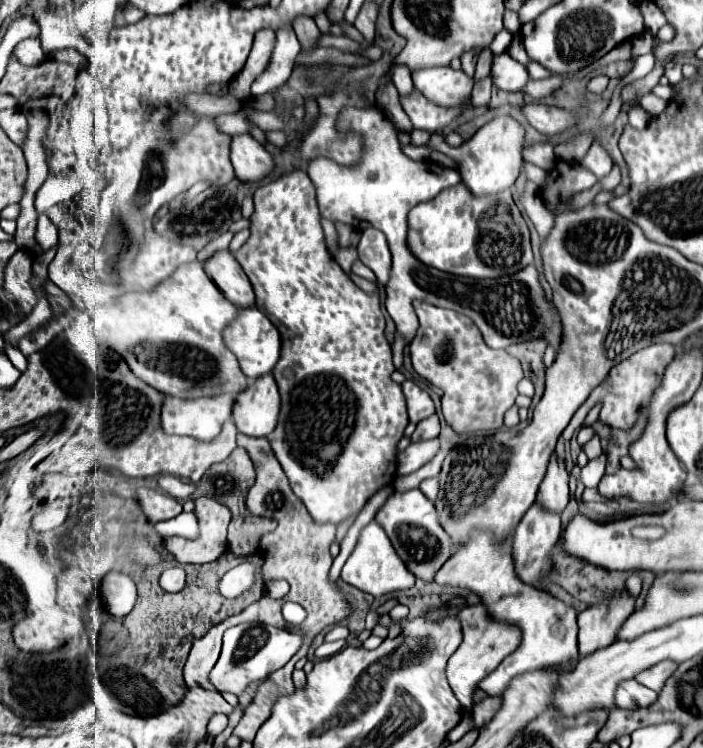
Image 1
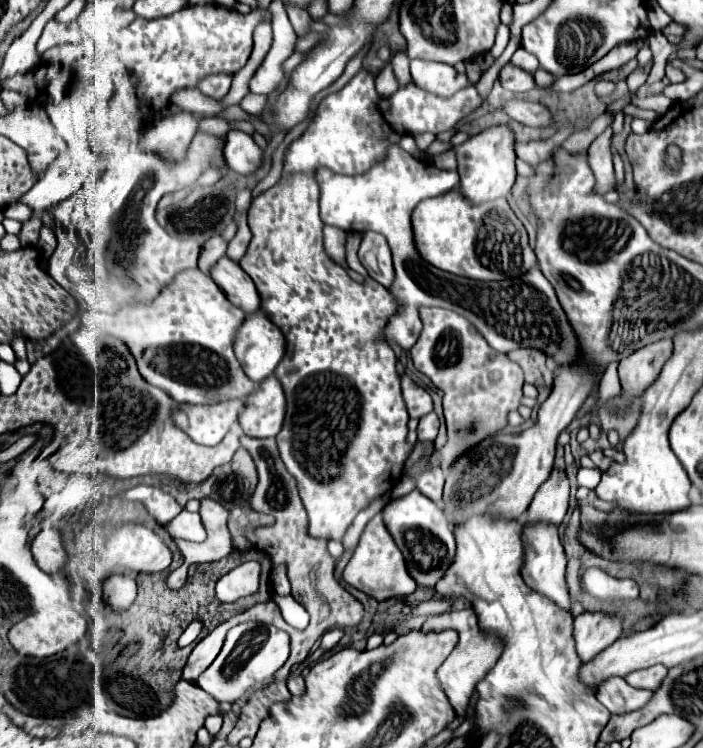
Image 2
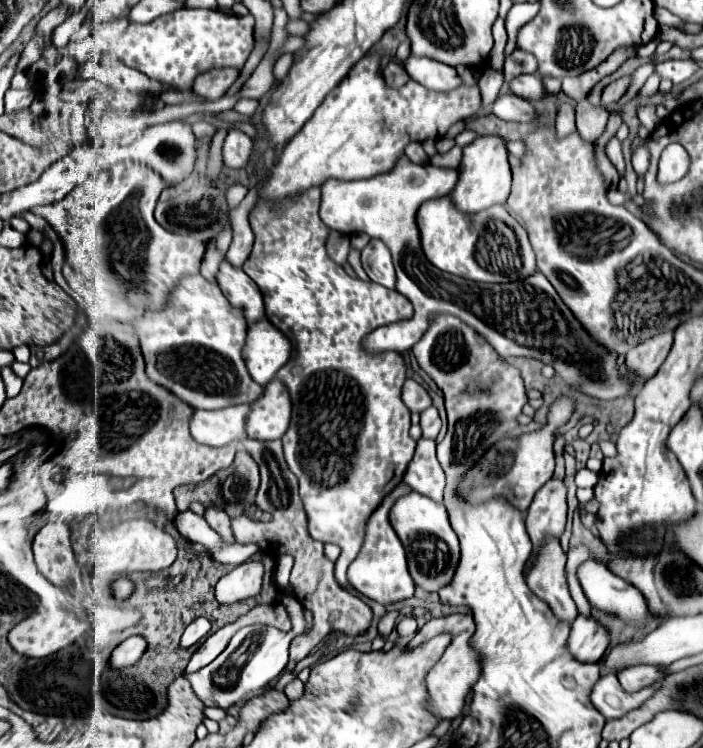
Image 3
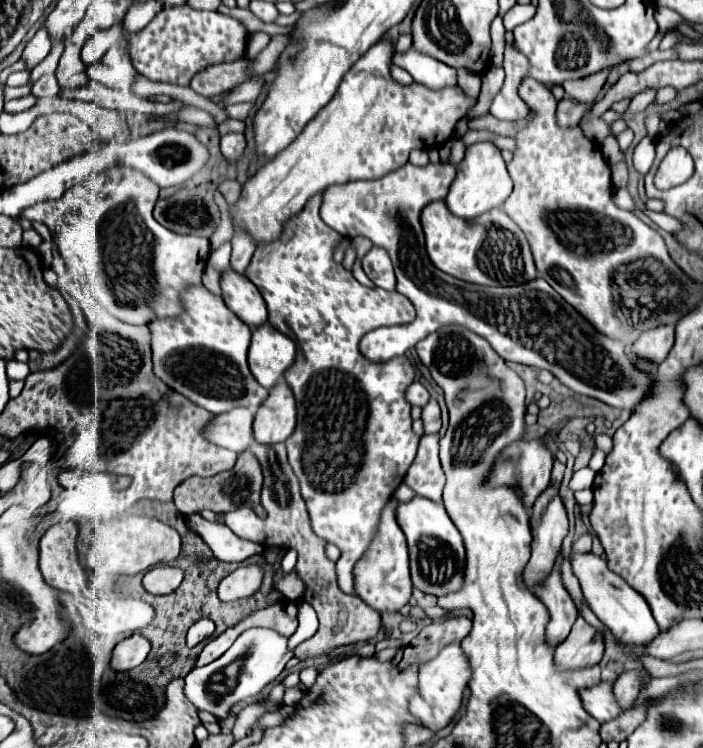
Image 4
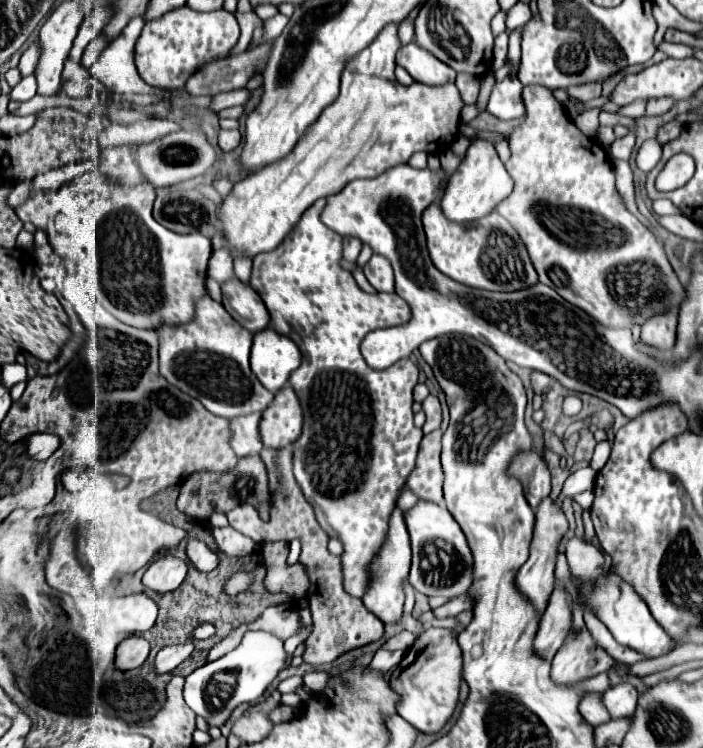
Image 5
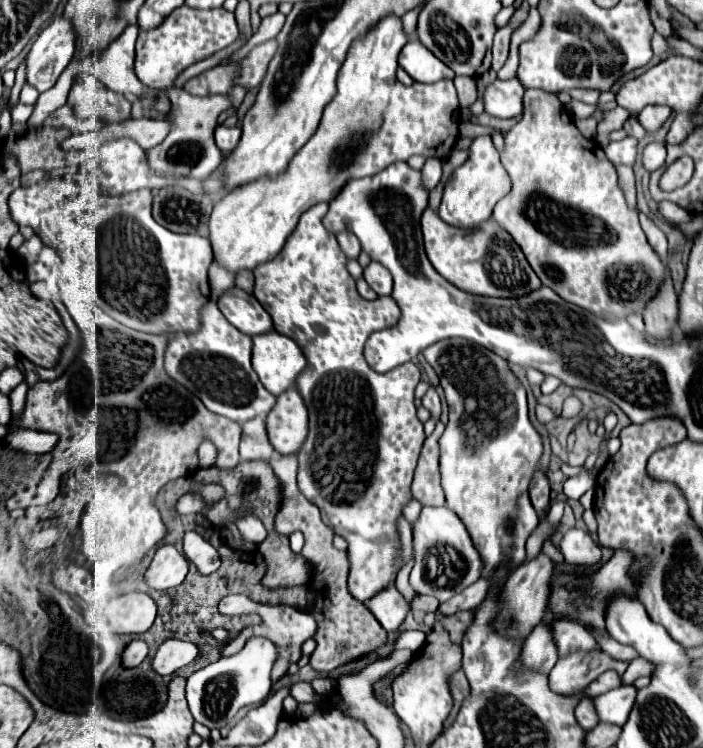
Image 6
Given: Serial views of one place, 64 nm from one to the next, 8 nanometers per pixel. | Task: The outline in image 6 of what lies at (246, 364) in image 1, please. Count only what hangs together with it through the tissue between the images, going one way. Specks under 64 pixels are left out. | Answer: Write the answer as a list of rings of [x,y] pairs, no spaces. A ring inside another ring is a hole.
[[[268,332],[252,338],[252,366],[260,376],[264,388],[274,396],[284,394],[296,386],[296,378],[308,366],[302,350],[294,340],[278,332]]]

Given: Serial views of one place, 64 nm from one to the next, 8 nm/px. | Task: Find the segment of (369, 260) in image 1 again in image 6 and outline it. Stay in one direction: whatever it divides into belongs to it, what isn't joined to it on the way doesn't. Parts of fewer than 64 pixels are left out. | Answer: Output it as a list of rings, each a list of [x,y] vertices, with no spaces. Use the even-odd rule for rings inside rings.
[[[370,262],[364,268],[364,280],[368,282],[368,286],[378,294],[378,296],[390,296],[392,292],[392,276],[388,270],[384,270],[384,266]]]

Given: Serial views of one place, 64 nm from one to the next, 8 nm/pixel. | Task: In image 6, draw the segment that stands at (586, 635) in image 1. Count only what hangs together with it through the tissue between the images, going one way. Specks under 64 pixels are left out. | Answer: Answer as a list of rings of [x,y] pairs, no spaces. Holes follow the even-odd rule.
[[[576,652],[576,656],[566,656],[558,660],[552,672],[548,674],[550,690],[560,696],[576,696],[582,698],[584,688],[606,670],[616,670],[620,676],[628,668],[630,662],[620,662],[610,658],[604,652],[592,652],[592,656],[584,656],[584,652]]]

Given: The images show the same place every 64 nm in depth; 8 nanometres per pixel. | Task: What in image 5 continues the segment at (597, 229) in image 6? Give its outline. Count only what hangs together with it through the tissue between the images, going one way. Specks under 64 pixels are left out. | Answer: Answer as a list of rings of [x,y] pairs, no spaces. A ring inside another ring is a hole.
[[[524,86],[522,98],[526,106],[524,122],[508,136],[510,158],[506,170],[514,180],[514,192],[496,206],[496,212],[518,232],[540,282],[610,328],[644,322],[652,312],[660,312],[660,308],[668,308],[668,304],[680,306],[684,286],[668,264],[662,242],[622,204],[606,150],[576,128],[548,88]]]

